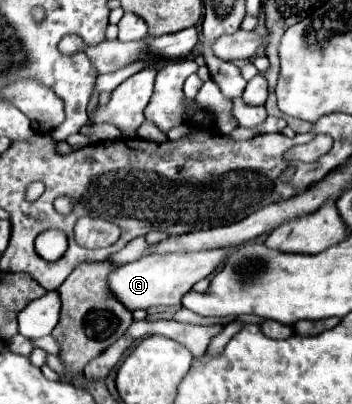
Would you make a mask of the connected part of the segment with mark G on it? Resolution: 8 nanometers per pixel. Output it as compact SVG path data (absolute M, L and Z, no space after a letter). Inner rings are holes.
M200 250L200 252L182 252L182 254L150 254L136 262L120 266L110 276L110 290L120 298L120 302L130 308L150 308L150 306L174 306L182 302L182 294L192 290L192 286L218 270L228 250ZM168 302L168 304L158 304Z

